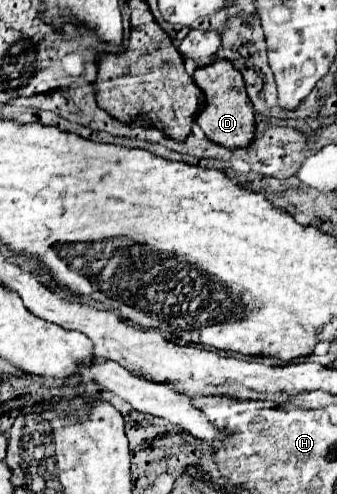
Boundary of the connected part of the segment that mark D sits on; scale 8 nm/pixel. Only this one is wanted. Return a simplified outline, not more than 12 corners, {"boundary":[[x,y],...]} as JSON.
{"boundary":[[218,58],[194,82],[196,122],[224,148],[250,146],[256,118],[242,74]]}

